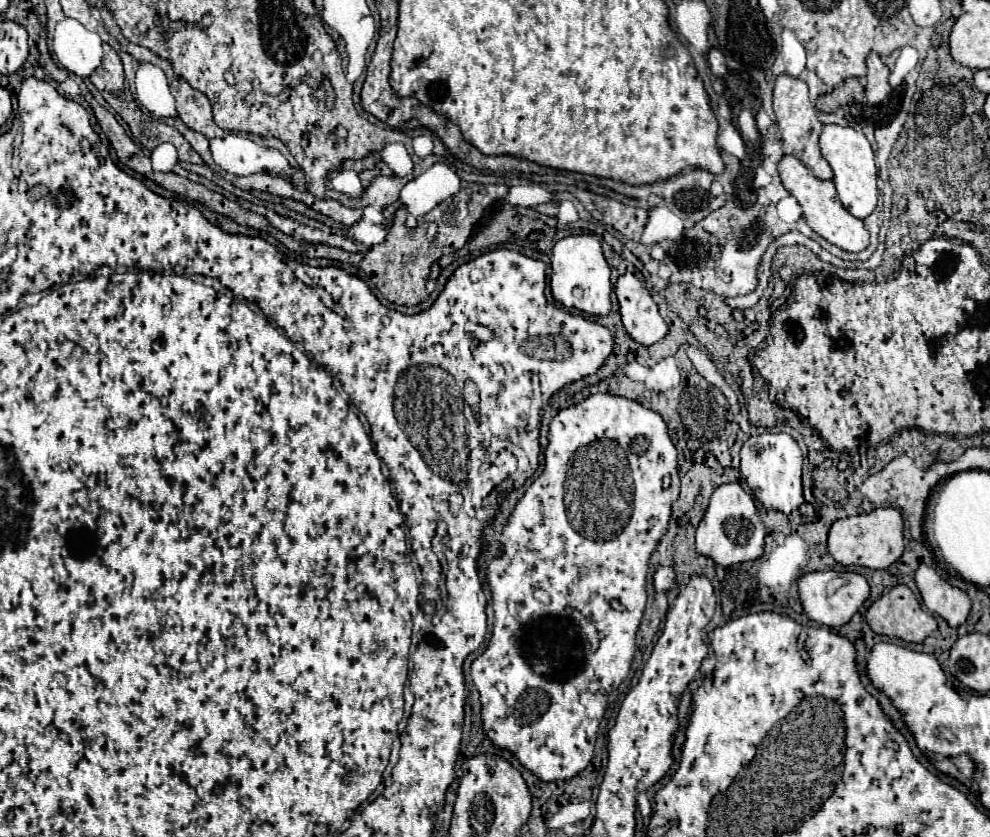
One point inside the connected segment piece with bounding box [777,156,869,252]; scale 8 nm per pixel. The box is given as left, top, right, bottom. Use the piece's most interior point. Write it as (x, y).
(824, 213)

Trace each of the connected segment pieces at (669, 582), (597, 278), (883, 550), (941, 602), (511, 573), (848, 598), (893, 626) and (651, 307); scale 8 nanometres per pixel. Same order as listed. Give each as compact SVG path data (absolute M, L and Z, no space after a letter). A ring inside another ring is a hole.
M659 568L655 572L653 580L655 580L655 590L657 592L667 592L675 582L675 572L673 572L673 568Z
M567 236L553 246L551 254L551 292L565 308L575 308L591 316L607 316L611 312L611 280L609 264L603 256L597 236Z
M875 508L867 514L857 514L851 518L837 520L829 530L827 550L841 566L867 566L873 570L889 568L903 554L903 516L895 508Z
M925 564L917 568L915 582L929 612L941 616L951 628L959 628L961 624L965 624L971 610L971 600L963 590L947 584L937 576L933 568Z
M593 394L589 398L585 398L579 404L573 404L565 410L559 410L549 426L549 436L547 436L549 444L545 448L545 468L539 474L539 478L531 484L531 488L519 498L517 506L513 508L507 524L503 526L501 532L501 544L503 544L503 554L497 558L487 560L487 582L489 582L489 590L491 590L491 602L493 602L493 634L489 640L489 646L485 648L483 654L479 654L473 664L471 664L471 680L479 692L479 702L481 702L481 722L483 722L483 732L487 734L487 738L493 742L493 746L509 750L529 772L533 772L539 780L543 782L557 782L557 780L571 780L573 776L577 776L581 770L585 770L591 764L593 758L593 748L595 748L595 738L597 738L597 728L599 722L603 720L605 714L605 706L607 706L607 698L609 694L627 678L629 670L631 670L631 660L635 654L635 632L639 628L639 622L643 618L645 612L645 604L647 604L647 572L649 572L649 558L655 550L655 546L659 544L659 540L663 538L663 534L667 532L667 524L671 518L671 504L679 498L679 476L677 476L677 450L667 434L667 424L663 422L663 418L635 402L623 396L613 396L613 394ZM589 444L621 444L625 456L627 456L627 464L621 464L621 472L615 470L613 480L605 480L605 486L601 484L593 484L593 502L591 502L591 516L577 516L575 520L569 520L569 508L565 508L565 504L561 504L561 480L565 480L569 468L569 458L581 448L581 446L589 446ZM541 588L547 594L551 594L549 604L539 602L533 592ZM577 618L585 618L589 620L595 630L597 630L597 644L589 642L589 638L585 636L585 630L581 624L577 624Z
M809 572L797 580L797 590L807 618L831 628L847 624L859 606L869 598L867 580L855 572Z
M895 586L891 592L883 594L881 598L877 598L869 608L867 608L867 616L865 616L867 624L871 626L871 630L875 634L883 634L883 636L895 636L895 638L901 638L905 642L923 642L935 628L937 628L937 622L935 618L921 610L921 604L917 602L915 594L905 586Z
M627 272L619 276L615 284L615 294L621 306L619 312L623 316L623 326L635 342L651 346L665 338L665 334L669 332L667 324L661 318L657 304L653 302L643 280Z

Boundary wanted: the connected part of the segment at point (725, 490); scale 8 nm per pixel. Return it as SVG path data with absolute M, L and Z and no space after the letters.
M739 482L721 484L707 506L707 512L697 528L697 552L711 558L719 566L733 566L763 556L765 526L759 520L753 498L741 488Z

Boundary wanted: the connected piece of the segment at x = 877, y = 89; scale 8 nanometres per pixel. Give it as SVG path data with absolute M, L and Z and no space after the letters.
M871 52L867 56L867 84L865 84L865 96L869 106L883 102L891 94L887 78L889 78L889 68L875 52Z

